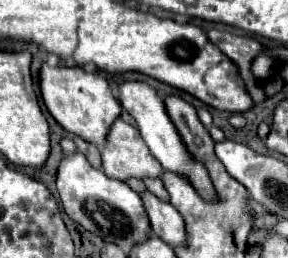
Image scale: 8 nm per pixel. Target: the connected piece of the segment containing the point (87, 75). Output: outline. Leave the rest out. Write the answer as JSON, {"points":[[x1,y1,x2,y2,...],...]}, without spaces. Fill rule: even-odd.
{"points":[[43,64,41,68,41,94,51,116,71,134,95,144,105,146,107,134,113,122,121,114,121,104,113,96,111,86,97,72,83,72,79,66,63,66,51,68]]}

